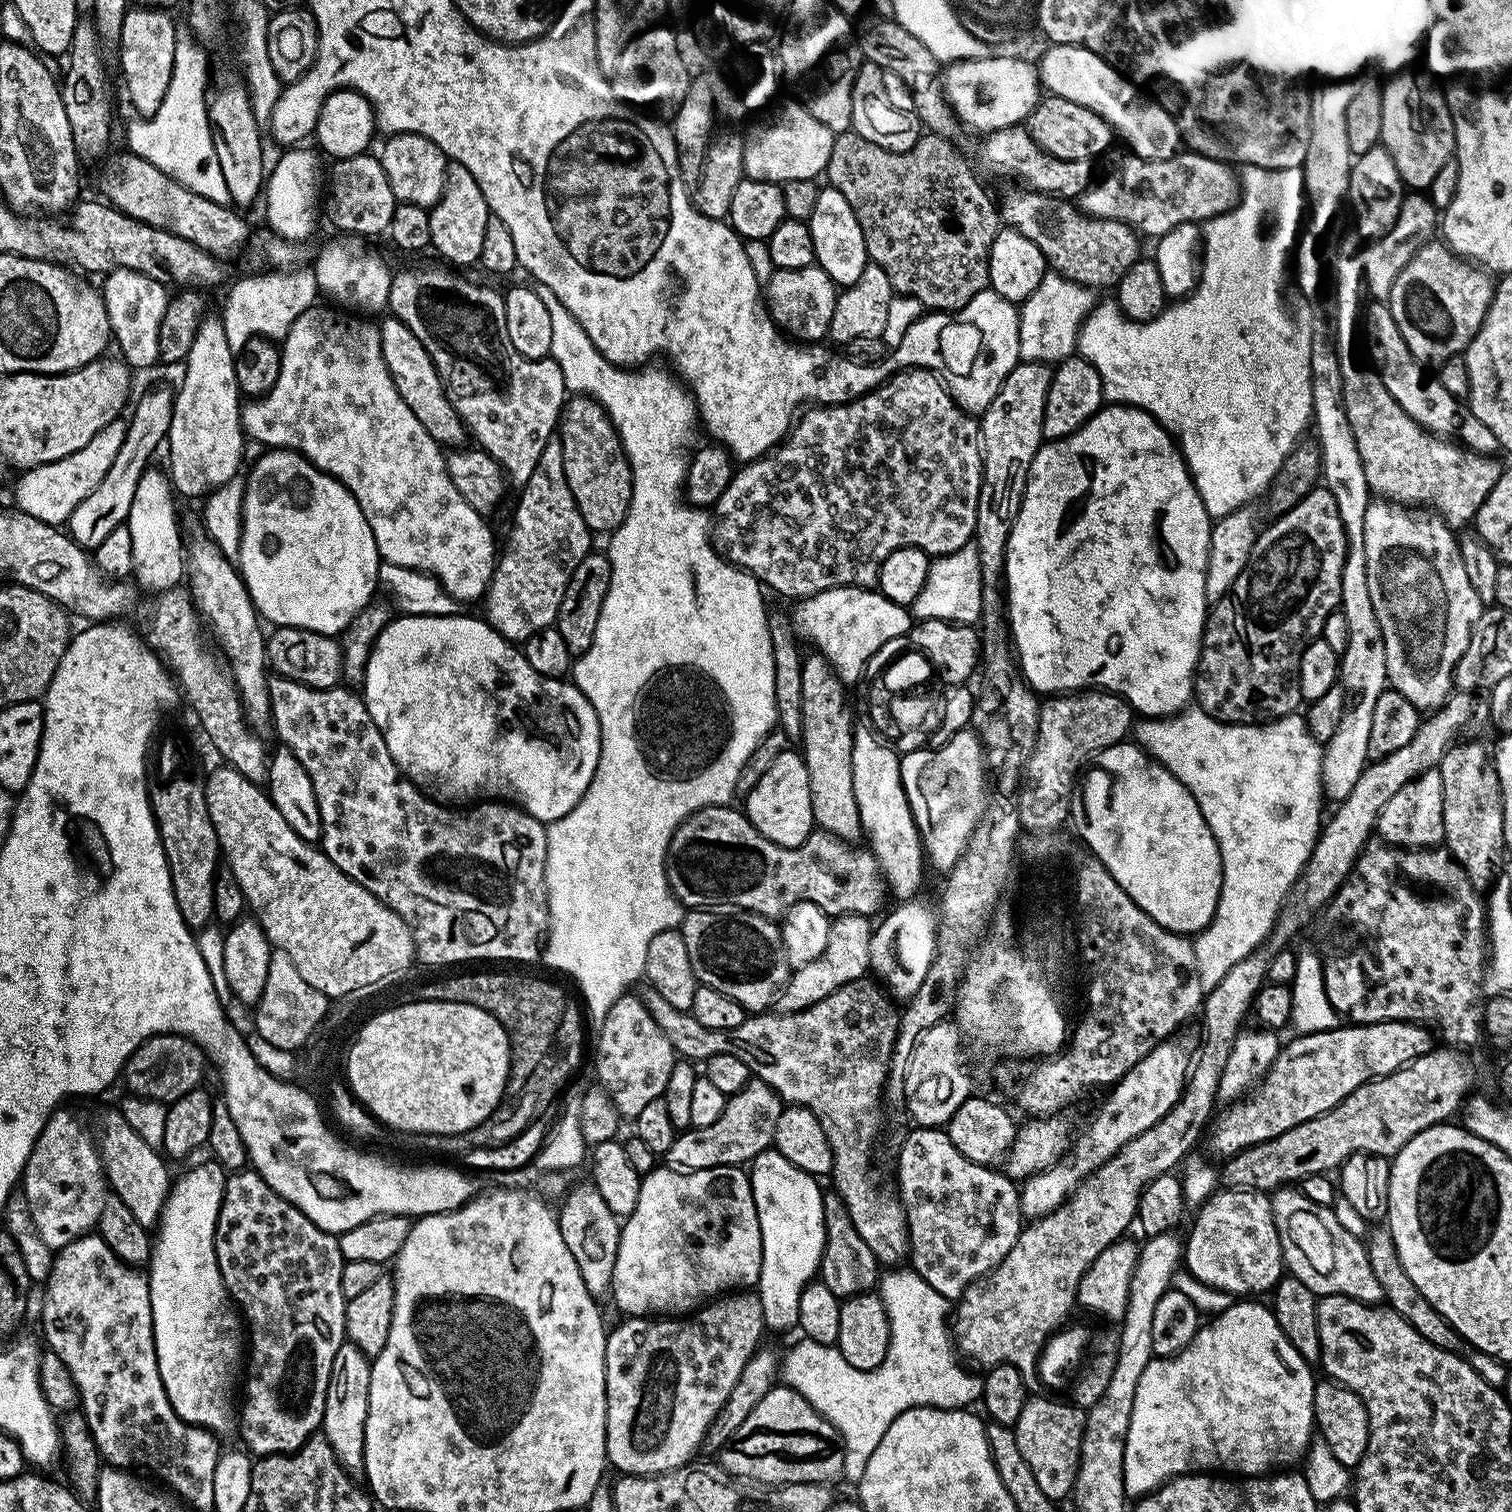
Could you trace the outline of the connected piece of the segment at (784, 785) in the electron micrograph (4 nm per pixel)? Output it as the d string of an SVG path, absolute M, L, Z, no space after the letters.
M789 750L778 754L777 760L770 765L770 770L762 774L758 786L746 793L746 800L748 821L780 848L793 848L804 844L808 835L814 831L810 806L810 778L806 762L799 751Z

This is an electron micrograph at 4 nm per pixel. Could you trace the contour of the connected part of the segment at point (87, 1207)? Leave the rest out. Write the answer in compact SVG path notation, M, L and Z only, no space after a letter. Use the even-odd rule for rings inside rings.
M57 1110L46 1122L42 1134L34 1142L34 1150L24 1167L22 1191L26 1202L30 1202L30 1214L34 1214L34 1226L38 1226L38 1234L42 1234L42 1242L54 1250L65 1248L80 1236L87 1236L93 1231L102 1214L106 1195L106 1177L104 1164L100 1161L100 1153L95 1139L80 1125L80 1120L72 1112Z

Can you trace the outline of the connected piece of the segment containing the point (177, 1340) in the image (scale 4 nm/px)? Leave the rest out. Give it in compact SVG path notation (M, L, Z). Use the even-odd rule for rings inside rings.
M211 1158L205 1160L205 1164L194 1165L185 1176L180 1176L177 1180L175 1177L154 1232L154 1247L146 1275L158 1374L162 1378L166 1398L170 1398L170 1406L174 1406L178 1418L182 1418L187 1424L206 1428L213 1434L221 1434L220 1432L228 1432L231 1428L233 1431L238 1420L238 1408L235 1403L232 1405L232 1399L235 1396L237 1399L238 1396L236 1375L239 1372L241 1375L242 1372L246 1332L242 1327L241 1313L230 1303L216 1261L216 1223L224 1201L226 1169Z

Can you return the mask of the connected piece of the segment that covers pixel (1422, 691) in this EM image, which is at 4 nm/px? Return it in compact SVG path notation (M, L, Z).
M1380 498L1369 503L1366 510L1364 541L1370 602L1374 602L1374 614L1378 614L1378 626L1382 626L1386 646L1388 684L1402 693L1416 709L1435 710L1454 691L1456 663L1462 654L1466 654L1472 628L1482 611L1478 594L1474 586L1470 586L1466 566L1460 557L1457 533L1431 510L1417 510Z

